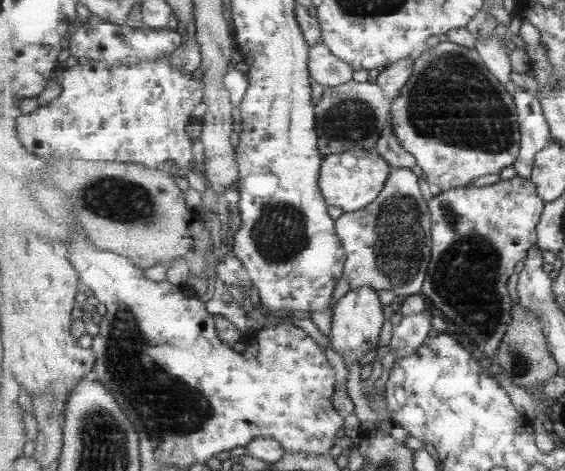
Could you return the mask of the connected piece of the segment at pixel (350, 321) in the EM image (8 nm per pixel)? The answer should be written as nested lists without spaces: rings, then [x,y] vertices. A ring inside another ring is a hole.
[[[362,286],[362,288],[351,290],[336,305],[332,334],[329,338],[330,346],[343,358],[344,356],[360,358],[366,352],[374,350],[378,346],[380,332],[382,332],[382,326],[386,322],[385,309],[387,308],[382,307],[382,302],[378,298],[378,291],[374,290],[372,286]]]

